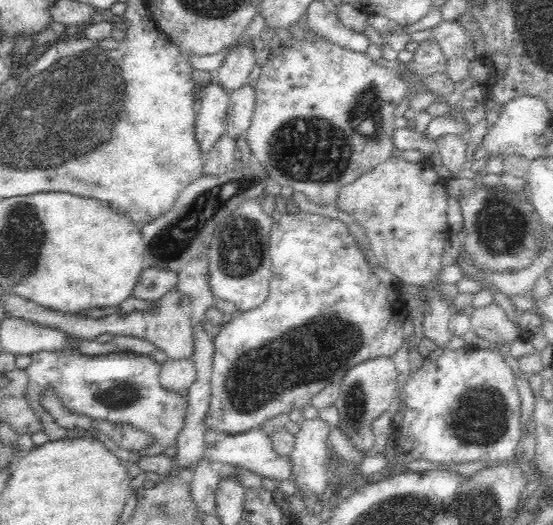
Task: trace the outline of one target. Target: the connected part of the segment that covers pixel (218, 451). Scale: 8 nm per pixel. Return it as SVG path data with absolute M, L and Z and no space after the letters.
M256 428L245 433L238 433L237 435L222 435L217 438L213 447L205 446L204 458L210 461L217 461L220 463L242 466L248 471L256 472L263 477L272 478L278 481L292 480L295 482L296 473L294 473L294 459L292 454L280 454L274 448L273 440L270 438L269 432L264 429Z

